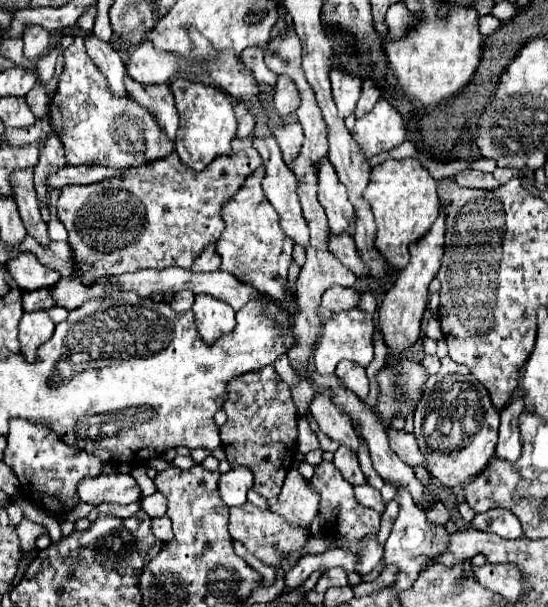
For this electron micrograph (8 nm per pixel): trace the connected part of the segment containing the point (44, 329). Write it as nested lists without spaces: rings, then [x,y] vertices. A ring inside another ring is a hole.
[[[47,311],[23,313],[23,319],[19,323],[19,343],[21,343],[21,355],[27,363],[35,363],[35,359],[39,359],[37,349],[51,339],[53,329],[55,323],[47,315]]]

